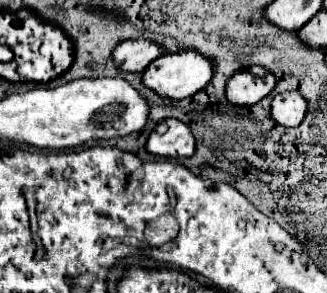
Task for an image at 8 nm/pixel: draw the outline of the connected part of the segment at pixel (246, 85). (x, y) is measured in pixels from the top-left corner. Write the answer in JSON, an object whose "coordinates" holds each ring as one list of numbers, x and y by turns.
{"coordinates":[[249,67,245,71,233,73,227,81,225,95,233,105,255,105,275,87,275,79,263,67]]}

